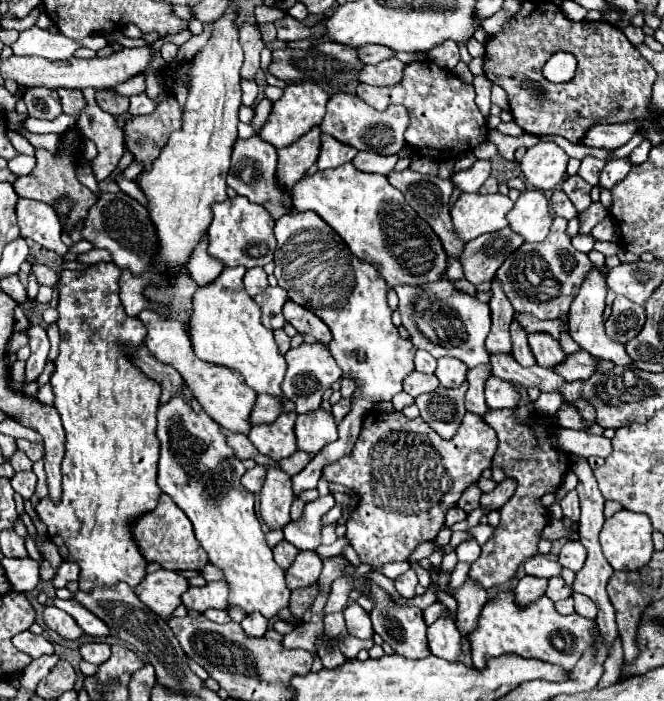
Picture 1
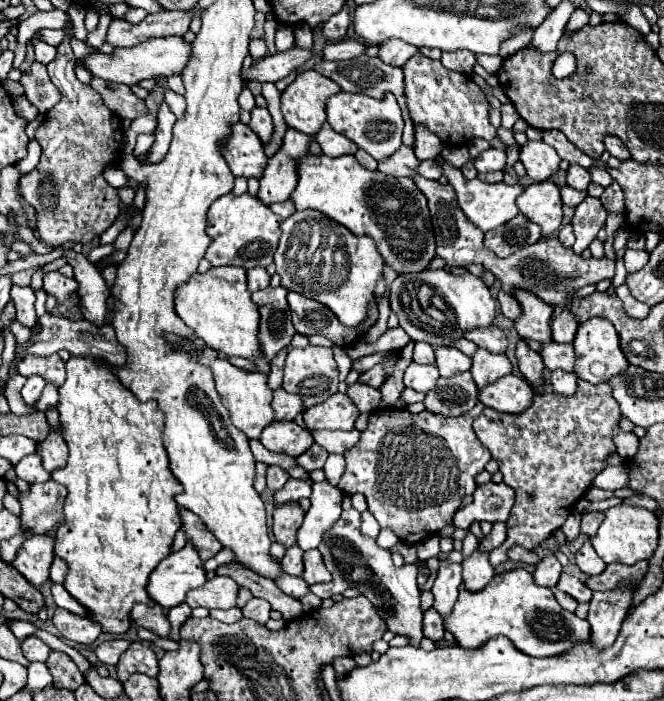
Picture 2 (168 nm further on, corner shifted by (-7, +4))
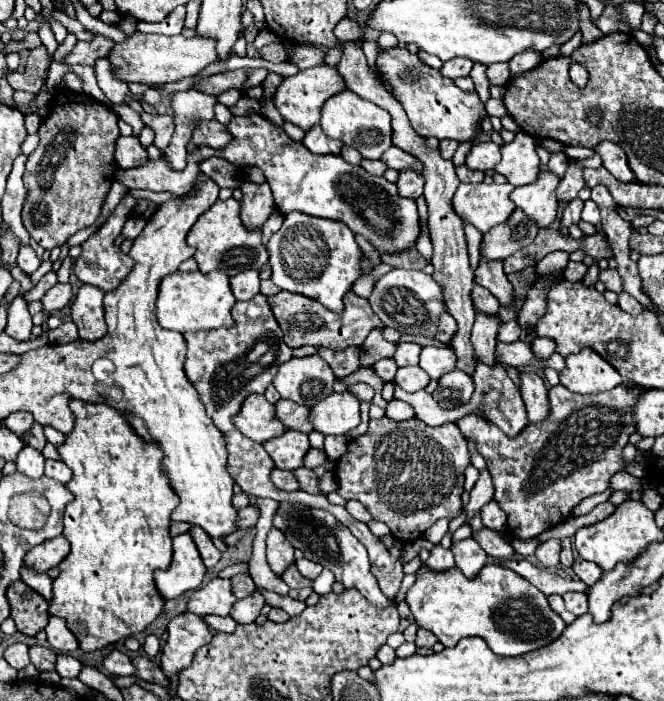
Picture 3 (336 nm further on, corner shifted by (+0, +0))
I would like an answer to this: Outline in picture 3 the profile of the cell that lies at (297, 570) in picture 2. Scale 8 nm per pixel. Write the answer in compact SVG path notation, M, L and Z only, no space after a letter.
M292 564L292 568L288 568L288 572L284 572L282 580L284 580L290 588L306 588L306 586L312 586L312 580L304 578L294 564Z

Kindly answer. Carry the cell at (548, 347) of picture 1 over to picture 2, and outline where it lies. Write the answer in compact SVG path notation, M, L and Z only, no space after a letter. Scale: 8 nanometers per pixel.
M515 292L515 298L523 308L523 316L515 322L519 336L527 340L537 340L541 344L551 344L553 308L549 304L543 304L543 300L535 300L535 296L527 296L527 292Z

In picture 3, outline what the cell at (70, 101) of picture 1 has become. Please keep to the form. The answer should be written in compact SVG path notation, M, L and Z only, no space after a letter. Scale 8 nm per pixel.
M58 94L50 108L50 114L42 120L38 130L40 144L28 156L26 172L24 172L24 186L28 188L28 198L22 210L22 222L28 234L42 246L52 250L54 246L62 246L72 234L90 226L102 208L108 188L114 182L114 172L118 170L114 162L114 140L120 136L118 130L118 116L114 110L108 110L104 104L92 100L84 94Z

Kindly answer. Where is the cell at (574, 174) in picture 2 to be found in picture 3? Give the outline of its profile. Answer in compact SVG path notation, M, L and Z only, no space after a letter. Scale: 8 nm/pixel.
M554 152L554 154L550 154L548 168L550 168L554 174L558 174L560 178L564 176L564 164L568 164L568 158L566 158L564 152Z

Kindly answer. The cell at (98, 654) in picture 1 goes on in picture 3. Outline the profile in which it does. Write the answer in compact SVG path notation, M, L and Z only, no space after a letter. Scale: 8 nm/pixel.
M114 650L114 652L102 662L102 668L104 668L106 672L114 674L114 676L132 676L132 674L134 674L134 664L132 664L132 660L130 660L126 654L118 652L118 650Z

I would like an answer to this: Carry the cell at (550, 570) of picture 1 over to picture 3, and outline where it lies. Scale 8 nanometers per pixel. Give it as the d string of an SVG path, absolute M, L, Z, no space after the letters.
M482 528L480 532L474 532L472 538L482 546L482 550L488 556L494 556L494 558L510 558L510 556L514 556L512 546L494 530Z

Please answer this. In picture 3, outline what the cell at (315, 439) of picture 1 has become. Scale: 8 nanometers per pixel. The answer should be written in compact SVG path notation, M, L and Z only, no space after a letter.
M332 392L310 410L314 430L328 434L346 434L360 424L360 402L352 392Z

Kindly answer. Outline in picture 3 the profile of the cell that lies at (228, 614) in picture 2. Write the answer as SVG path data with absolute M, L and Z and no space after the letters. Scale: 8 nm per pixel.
M204 616L204 620L216 632L228 632L228 634L232 634L234 628L236 628L236 622L230 616L222 616L222 618L220 616Z

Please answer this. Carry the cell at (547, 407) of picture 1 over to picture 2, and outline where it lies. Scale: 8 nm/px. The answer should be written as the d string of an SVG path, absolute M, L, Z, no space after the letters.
M561 370L551 372L553 392L557 392L561 396L571 396L577 390L577 382L579 382L579 378L573 372L561 372Z

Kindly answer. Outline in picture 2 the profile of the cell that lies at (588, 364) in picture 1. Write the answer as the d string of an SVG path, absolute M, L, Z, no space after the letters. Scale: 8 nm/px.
M555 342L547 344L547 346L543 346L541 356L543 356L543 362L549 370L561 368L565 372L573 372L575 360L577 360L573 344L555 344Z

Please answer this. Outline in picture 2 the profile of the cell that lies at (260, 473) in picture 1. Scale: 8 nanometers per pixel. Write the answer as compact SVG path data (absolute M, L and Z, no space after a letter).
M269 466L269 468L267 468L265 478L267 478L267 488L269 488L271 492L281 490L281 488L285 486L285 482L289 480L287 472L285 472L283 468L279 468L279 466Z

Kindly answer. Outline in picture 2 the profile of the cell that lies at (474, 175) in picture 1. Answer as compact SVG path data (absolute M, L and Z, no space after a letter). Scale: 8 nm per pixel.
M489 148L481 156L477 156L473 160L473 164L475 164L475 168L477 168L479 174L503 170L503 166L505 166L505 152L503 150L497 150L497 148Z

